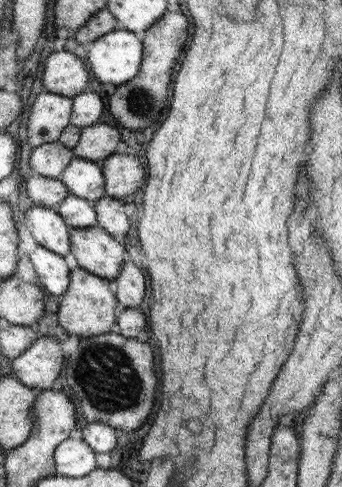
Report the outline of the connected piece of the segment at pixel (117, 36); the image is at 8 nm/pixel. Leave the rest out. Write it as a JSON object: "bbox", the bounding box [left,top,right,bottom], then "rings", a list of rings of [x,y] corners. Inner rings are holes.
{"bbox":[86,30,143,85],"rings":[[[114,30],[86,46],[86,66],[100,83],[124,85],[140,70],[143,43],[132,31]]]}

